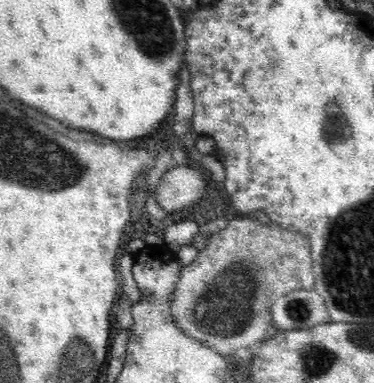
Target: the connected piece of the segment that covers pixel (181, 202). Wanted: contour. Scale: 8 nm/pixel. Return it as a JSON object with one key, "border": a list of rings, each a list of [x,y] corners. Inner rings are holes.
{"border":[[[178,165],[163,175],[156,187],[157,201],[166,213],[185,211],[207,193],[204,171]]]}

